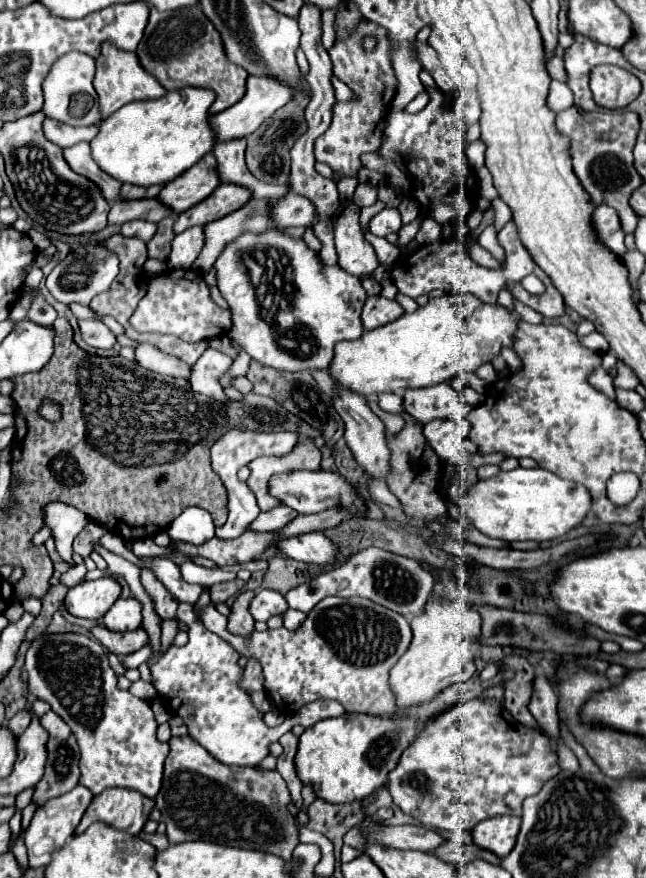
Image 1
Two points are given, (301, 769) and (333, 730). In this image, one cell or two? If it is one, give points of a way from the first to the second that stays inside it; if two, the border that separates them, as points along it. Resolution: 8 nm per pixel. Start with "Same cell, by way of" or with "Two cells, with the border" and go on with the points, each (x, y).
Same cell, by way of (302, 755), (312, 745)

